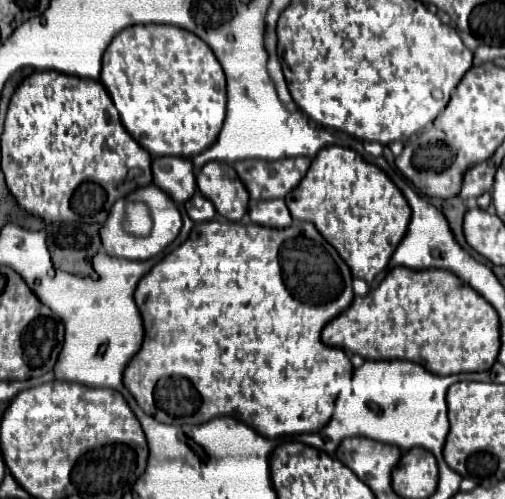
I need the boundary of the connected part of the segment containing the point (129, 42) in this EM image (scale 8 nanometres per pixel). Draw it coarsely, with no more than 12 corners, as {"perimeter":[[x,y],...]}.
{"perimeter":[[183,28],[121,30],[101,82],[151,156],[221,132],[223,68]]}

